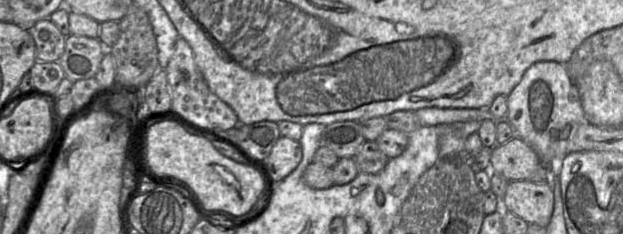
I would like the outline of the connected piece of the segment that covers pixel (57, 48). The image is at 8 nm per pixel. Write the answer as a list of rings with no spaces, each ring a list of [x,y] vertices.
[[[49,19],[36,22],[28,29],[35,42],[37,61],[57,62],[64,52],[66,36]]]

